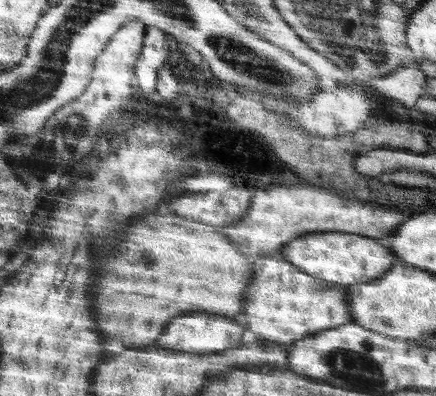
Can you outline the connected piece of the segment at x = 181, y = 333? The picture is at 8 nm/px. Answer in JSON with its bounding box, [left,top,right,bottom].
[157,312,245,353]

